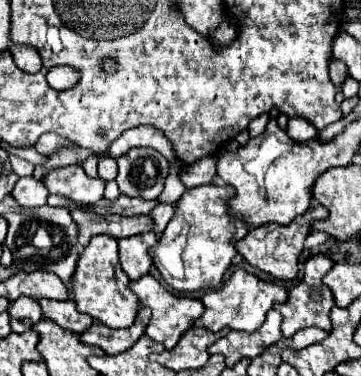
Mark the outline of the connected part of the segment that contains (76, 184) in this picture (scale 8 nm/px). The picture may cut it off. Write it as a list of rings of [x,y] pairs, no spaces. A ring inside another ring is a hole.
[[[77,165],[51,169],[47,175],[43,175],[41,181],[49,193],[63,195],[81,205],[93,205],[103,197],[105,189],[105,181],[87,177],[87,173]]]

